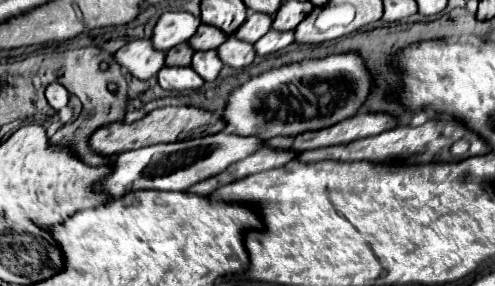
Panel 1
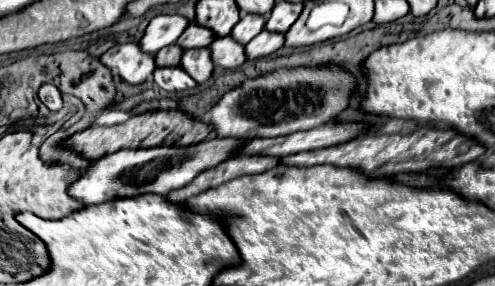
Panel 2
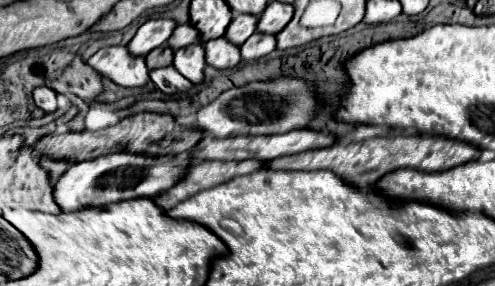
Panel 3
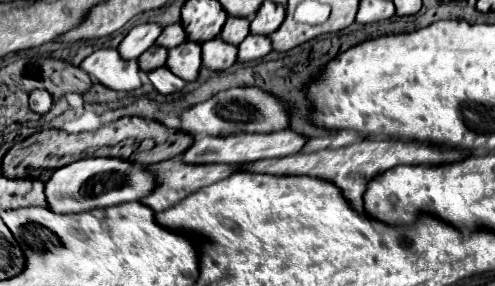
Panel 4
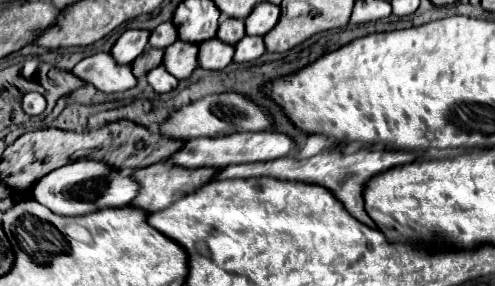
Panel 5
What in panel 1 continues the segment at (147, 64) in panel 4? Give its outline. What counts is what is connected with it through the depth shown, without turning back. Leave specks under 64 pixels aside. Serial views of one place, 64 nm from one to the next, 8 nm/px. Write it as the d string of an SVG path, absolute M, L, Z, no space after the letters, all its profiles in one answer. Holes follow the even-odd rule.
M188 42L178 44L176 48L168 50L166 66L190 66L192 64L192 48Z

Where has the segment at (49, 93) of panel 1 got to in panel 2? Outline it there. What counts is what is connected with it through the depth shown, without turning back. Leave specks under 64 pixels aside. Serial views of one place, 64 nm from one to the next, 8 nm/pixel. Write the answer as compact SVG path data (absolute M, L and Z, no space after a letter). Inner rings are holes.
M44 84L40 90L38 90L38 96L40 100L44 102L44 106L52 112L58 112L62 108L62 92L54 86L54 84Z

